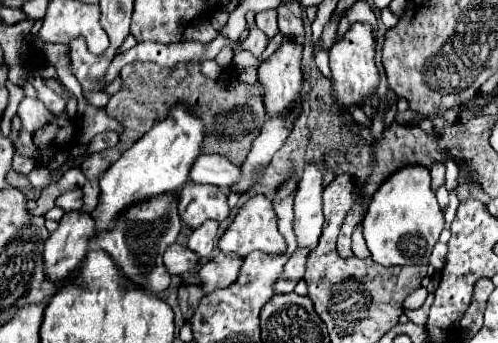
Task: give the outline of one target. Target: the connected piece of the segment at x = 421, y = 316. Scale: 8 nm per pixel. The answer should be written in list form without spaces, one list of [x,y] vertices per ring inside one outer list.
[[[428,294],[426,302],[424,302],[418,310],[408,310],[408,312],[406,312],[408,320],[414,322],[414,324],[426,324],[426,320],[428,320],[428,310],[430,310],[432,302],[434,302],[434,294]]]

